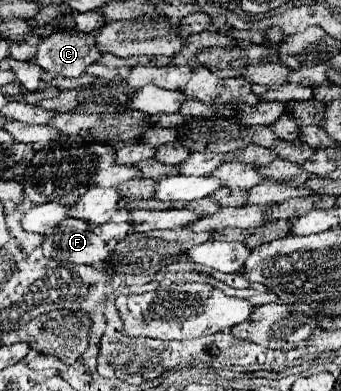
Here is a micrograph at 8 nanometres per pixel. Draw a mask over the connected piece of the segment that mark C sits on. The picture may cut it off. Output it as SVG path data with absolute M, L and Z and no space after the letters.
M57 31L39 43L35 63L43 71L53 71L61 77L79 77L101 57L103 53L89 33Z

